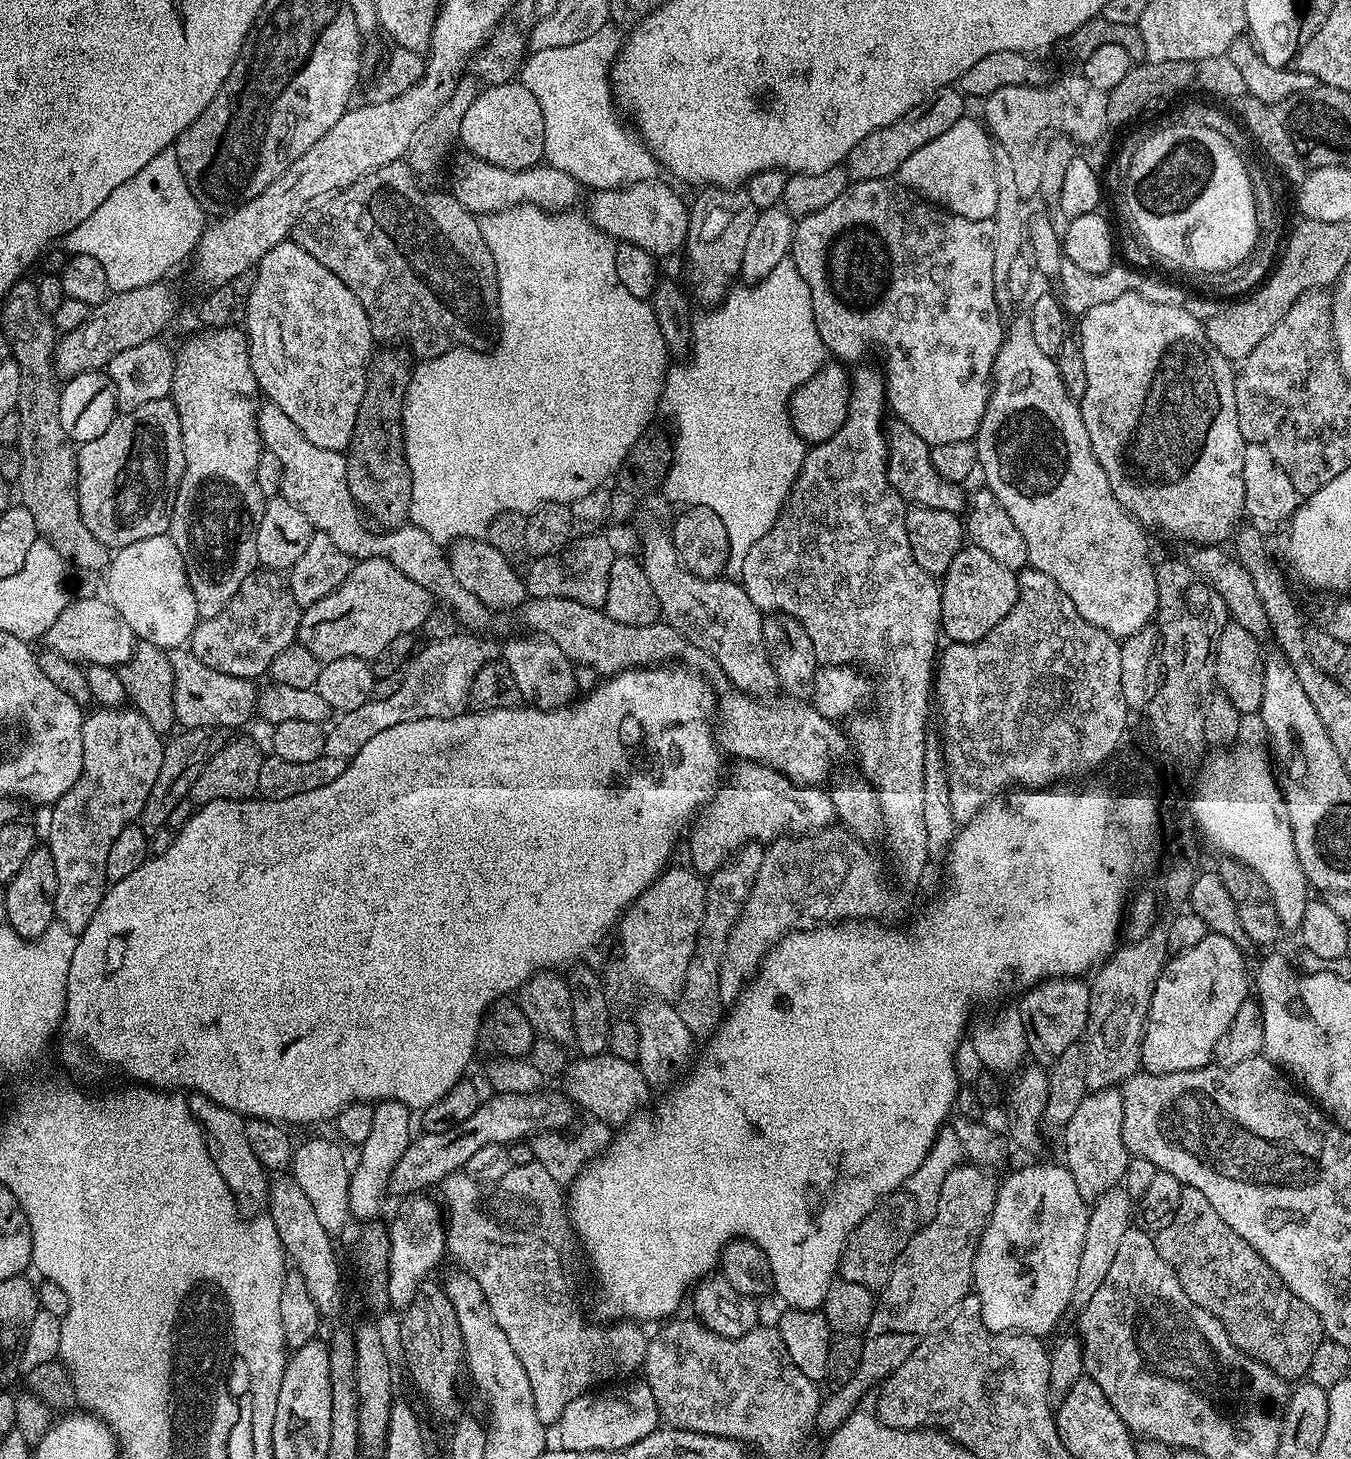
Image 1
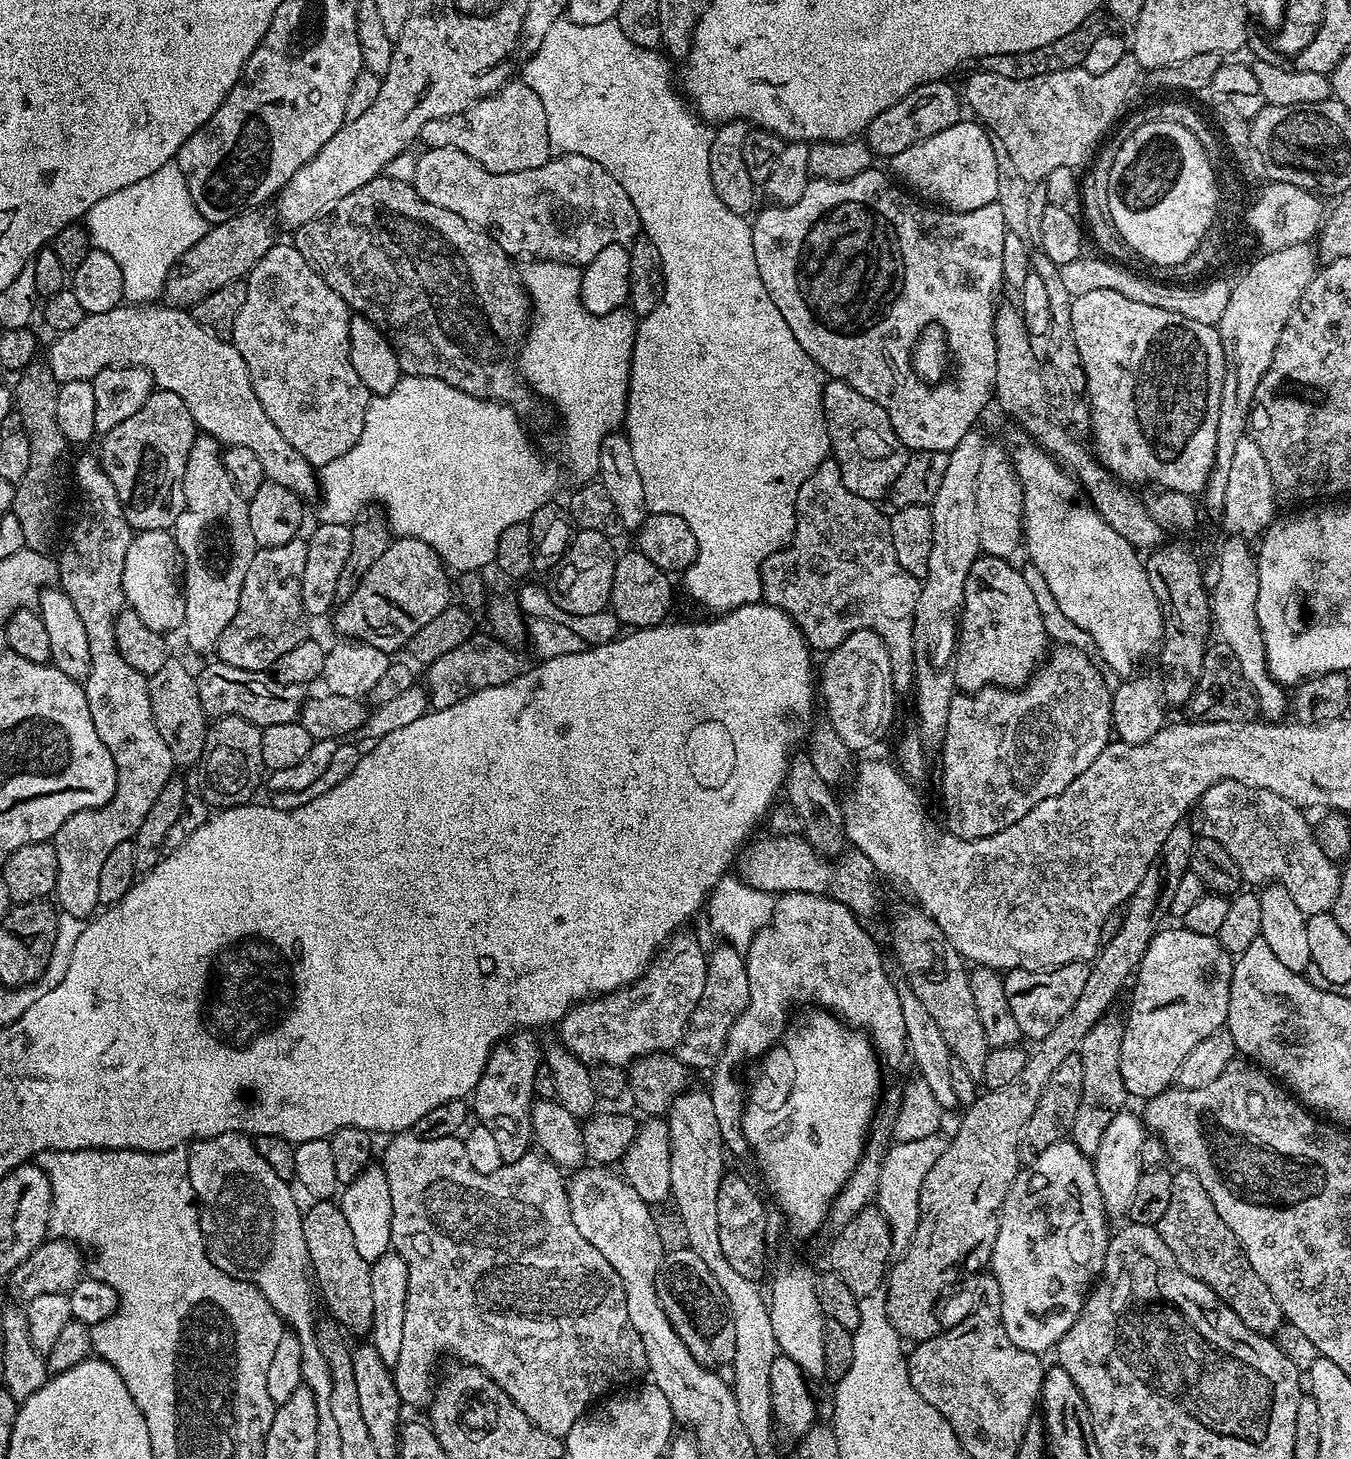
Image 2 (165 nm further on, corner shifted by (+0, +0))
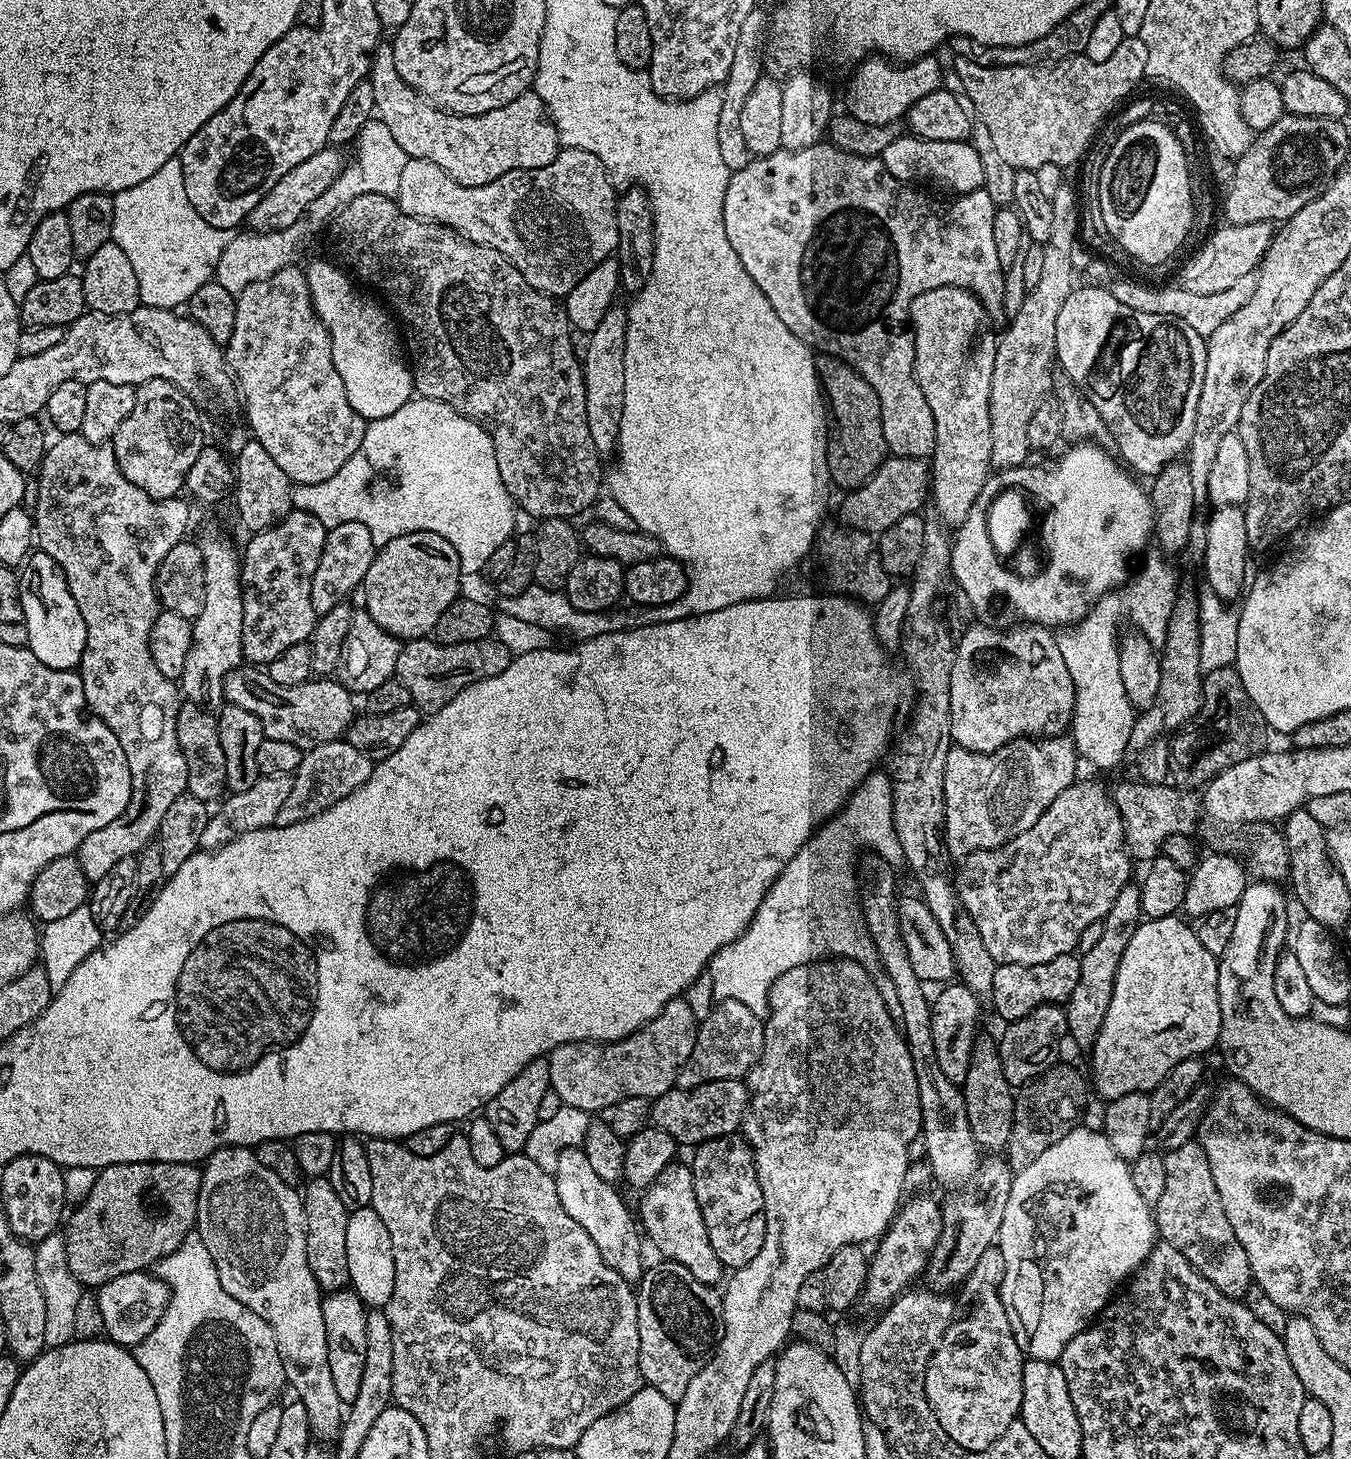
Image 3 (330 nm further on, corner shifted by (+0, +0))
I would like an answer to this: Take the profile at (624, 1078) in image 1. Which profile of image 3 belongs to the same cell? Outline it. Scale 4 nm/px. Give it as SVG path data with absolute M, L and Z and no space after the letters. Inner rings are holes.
M680 1163L669 1164L641 1195L644 1197L640 1200L638 1220L647 1239L648 1236L652 1239L653 1246L661 1252L664 1260L672 1260L676 1264L686 1266L686 1270L690 1270L690 1274L694 1274L698 1282L716 1286L721 1283L726 1269L718 1254L714 1254L714 1246L710 1246L710 1234L706 1234L706 1222L702 1218L702 1210L694 1194L691 1167L687 1163Z

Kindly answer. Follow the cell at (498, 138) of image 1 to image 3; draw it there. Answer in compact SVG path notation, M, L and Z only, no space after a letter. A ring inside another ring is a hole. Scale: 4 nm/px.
M391 43L376 45L372 66L366 77L374 86L375 115L386 124L391 137L413 160L434 162L462 186L482 186L521 168L550 166L561 150L556 127L542 98L529 90L501 108L481 116L458 116L445 112L408 86L394 66Z

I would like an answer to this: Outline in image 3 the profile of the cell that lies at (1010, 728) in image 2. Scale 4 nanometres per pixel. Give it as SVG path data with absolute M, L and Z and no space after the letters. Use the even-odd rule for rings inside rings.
M1068 734L1049 736L1037 740L1032 738L1011 740L1008 744L1003 744L996 752L987 754L971 752L965 748L953 746L946 754L946 774L944 775L944 843L947 851L952 854L957 852L958 855L964 856L960 858L968 858L971 857L973 852L991 852L997 848L1003 848L1018 834L1030 830L1030 826L1034 826L1034 822L1038 822L1038 818L1042 818L1042 814L1050 806L1050 802L1054 802L1054 798L1058 798L1058 794L1062 794L1062 790L1069 788L1077 779L1076 760L1078 761L1076 744L1073 742L1071 735Z

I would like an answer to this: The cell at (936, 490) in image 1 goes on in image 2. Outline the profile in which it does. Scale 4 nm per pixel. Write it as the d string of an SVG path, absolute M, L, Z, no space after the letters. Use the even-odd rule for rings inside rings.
M829 379L824 385L824 421L828 437L832 443L831 459L836 461L842 474L842 482L850 494L858 498L866 498L880 502L891 493L892 483L902 474L902 466L906 466L910 449L894 434L894 426L890 426L890 417L886 410L878 406L866 394L858 394L854 386L841 380Z

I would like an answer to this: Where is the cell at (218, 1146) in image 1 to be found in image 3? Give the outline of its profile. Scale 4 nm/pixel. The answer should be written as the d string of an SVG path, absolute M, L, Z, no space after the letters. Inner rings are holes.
M220 1148L213 1152L207 1160L203 1161L202 1171L200 1173L200 1197L198 1198L198 1214L196 1215L195 1231L198 1233L200 1240L210 1250L210 1258L218 1270L218 1278L226 1290L238 1302L242 1302L251 1312L258 1314L274 1330L274 1338L278 1346L278 1354L282 1358L284 1367L285 1381L296 1393L295 1399L306 1406L306 1414L310 1418L310 1430L313 1437L320 1442L336 1442L340 1438L340 1426L342 1423L342 1402L338 1398L338 1389L334 1387L334 1377L330 1375L330 1358L328 1357L328 1347L326 1346L326 1326L322 1322L322 1289L314 1278L310 1270L310 1262L306 1258L306 1230L304 1229L304 1202L301 1193L293 1185L282 1182L274 1170L266 1170L262 1162L258 1162L255 1151L252 1148Z

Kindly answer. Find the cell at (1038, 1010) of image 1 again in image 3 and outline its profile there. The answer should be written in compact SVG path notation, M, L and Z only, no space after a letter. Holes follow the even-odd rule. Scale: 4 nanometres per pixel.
M1076 954L1059 956L1041 964L997 964L990 1003L996 1007L997 1014L1004 1022L1020 1020L1043 1004L1060 1004L1067 1001L1068 995L1078 982L1079 969L1080 956Z

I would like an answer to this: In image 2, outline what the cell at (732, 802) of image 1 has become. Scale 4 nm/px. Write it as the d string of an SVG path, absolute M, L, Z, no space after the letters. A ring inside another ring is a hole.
M803 835L759 836L749 840L736 857L734 868L745 884L773 894L786 892L827 894L857 914L864 914L867 908L875 906L876 899L880 896L880 884L876 881L878 873L874 862L870 862L866 854L848 850L835 862L825 862Z

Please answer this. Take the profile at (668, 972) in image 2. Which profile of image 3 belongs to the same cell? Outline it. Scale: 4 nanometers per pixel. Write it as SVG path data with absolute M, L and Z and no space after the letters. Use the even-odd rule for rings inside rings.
M684 998L672 1000L647 1026L639 1028L633 1036L627 1036L624 1040L611 1044L592 1042L587 1047L584 1044L563 1044L549 1052L546 1059L550 1066L551 1088L558 1094L561 1105L589 1114L600 1114L626 1098L646 1098L649 1102L655 1102L659 1096L676 1087L676 1075L690 1058L690 1050L694 1050L698 1027L698 1015L686 1001Z

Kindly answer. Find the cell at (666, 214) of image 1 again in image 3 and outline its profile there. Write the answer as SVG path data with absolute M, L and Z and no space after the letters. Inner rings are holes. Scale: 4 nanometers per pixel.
M561 147L560 153L550 162L550 166L514 170L502 174L489 184L482 186L462 186L450 178L434 162L409 159L402 171L401 186L394 197L400 209L407 216L443 224L452 228L476 244L498 250L519 270L532 288L553 298L567 296L594 266L609 259L618 246L618 222L616 221L616 201L618 188L615 188L613 177L598 162L594 154L577 148Z

